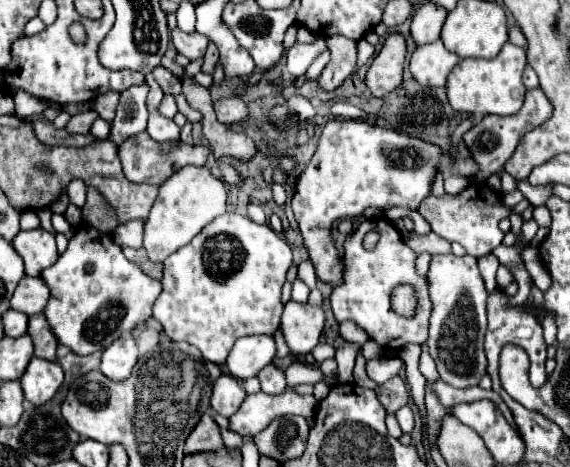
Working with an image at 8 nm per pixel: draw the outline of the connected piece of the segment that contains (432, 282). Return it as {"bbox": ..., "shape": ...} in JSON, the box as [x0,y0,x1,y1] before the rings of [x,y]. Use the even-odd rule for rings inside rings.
{"bbox":[426,254,488,388],"shape":[[[436,254],[430,260],[426,274],[432,316],[430,316],[430,336],[428,348],[430,356],[436,362],[440,378],[454,388],[478,386],[486,374],[486,356],[484,356],[484,332],[486,332],[486,298],[488,290],[484,278],[478,270],[474,256],[454,256],[454,254]]]}

